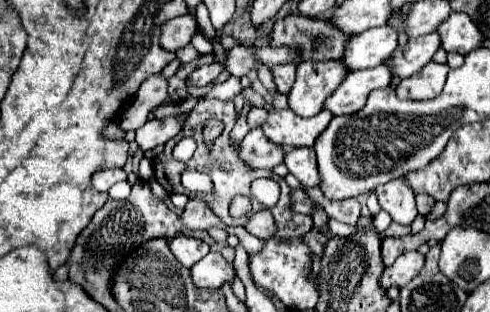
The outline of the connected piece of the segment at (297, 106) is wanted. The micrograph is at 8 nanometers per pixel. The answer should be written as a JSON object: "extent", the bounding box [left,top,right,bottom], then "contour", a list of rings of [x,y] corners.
{"extent":[288,61,348,117],"contour":[[[304,61],[298,65],[296,81],[288,91],[288,107],[300,117],[312,117],[322,111],[324,97],[340,85],[348,75],[348,69],[340,61]]]}

